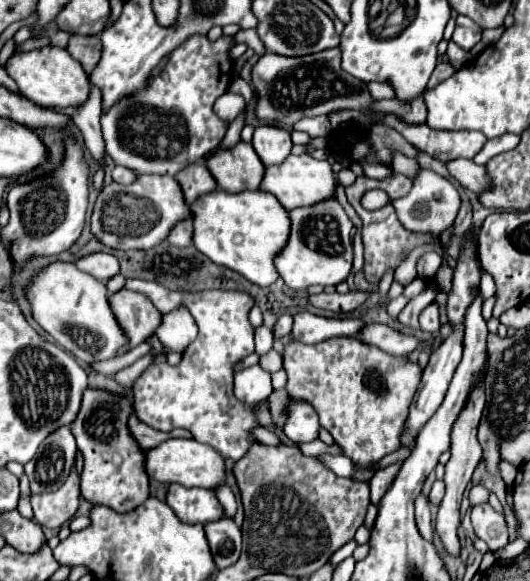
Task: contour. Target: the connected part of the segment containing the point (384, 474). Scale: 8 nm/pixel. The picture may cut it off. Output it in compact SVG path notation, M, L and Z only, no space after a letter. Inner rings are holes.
M391 464L391 466L387 466L383 470L377 470L373 474L373 478L369 480L369 486L371 486L371 502L373 504L379 504L379 500L387 492L387 486L391 484L391 480L395 480L399 468L401 468L401 464Z

